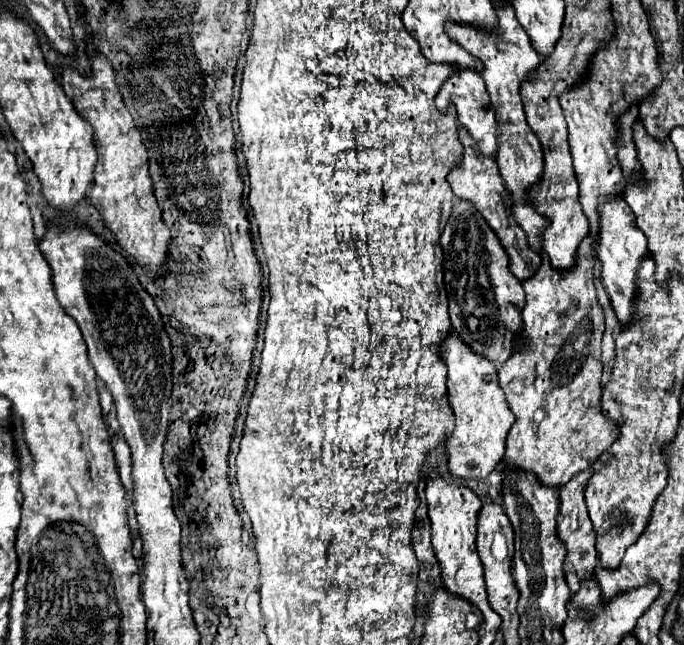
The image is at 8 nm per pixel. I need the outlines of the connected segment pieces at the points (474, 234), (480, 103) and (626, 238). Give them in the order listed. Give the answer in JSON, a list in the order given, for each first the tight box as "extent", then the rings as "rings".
[{"extent":[439,199,525,365],"rings":[[[457,199],[439,243],[443,249],[445,289],[449,297],[449,315],[453,329],[463,335],[463,341],[469,343],[473,351],[479,351],[479,355],[491,359],[495,365],[503,365],[513,355],[513,333],[523,327],[521,311],[525,307],[525,291],[521,287],[521,281],[509,271],[509,257],[499,237],[475,209],[475,205],[471,205],[471,201]]]},{"extent":[435,69,499,157],"rings":[[[473,69],[459,71],[459,75],[453,75],[445,83],[443,91],[439,91],[435,98],[435,106],[439,111],[446,112],[449,104],[457,109],[459,123],[471,133],[471,137],[477,143],[477,147],[481,149],[481,153],[487,155],[487,157],[495,157],[495,153],[499,149],[499,125],[497,125],[497,119],[495,119],[495,109],[489,103],[487,89],[483,87],[483,79],[479,79],[477,71],[473,71]]]},{"extent":[597,195,647,325],"rings":[[[613,195],[607,201],[597,205],[599,215],[599,245],[597,255],[603,263],[603,285],[607,289],[607,295],[611,299],[611,305],[615,309],[615,315],[619,319],[619,325],[623,325],[623,319],[631,315],[631,291],[635,291],[635,267],[639,265],[639,259],[647,253],[647,237],[639,227],[635,225],[635,215],[627,207],[623,195]]]}]

